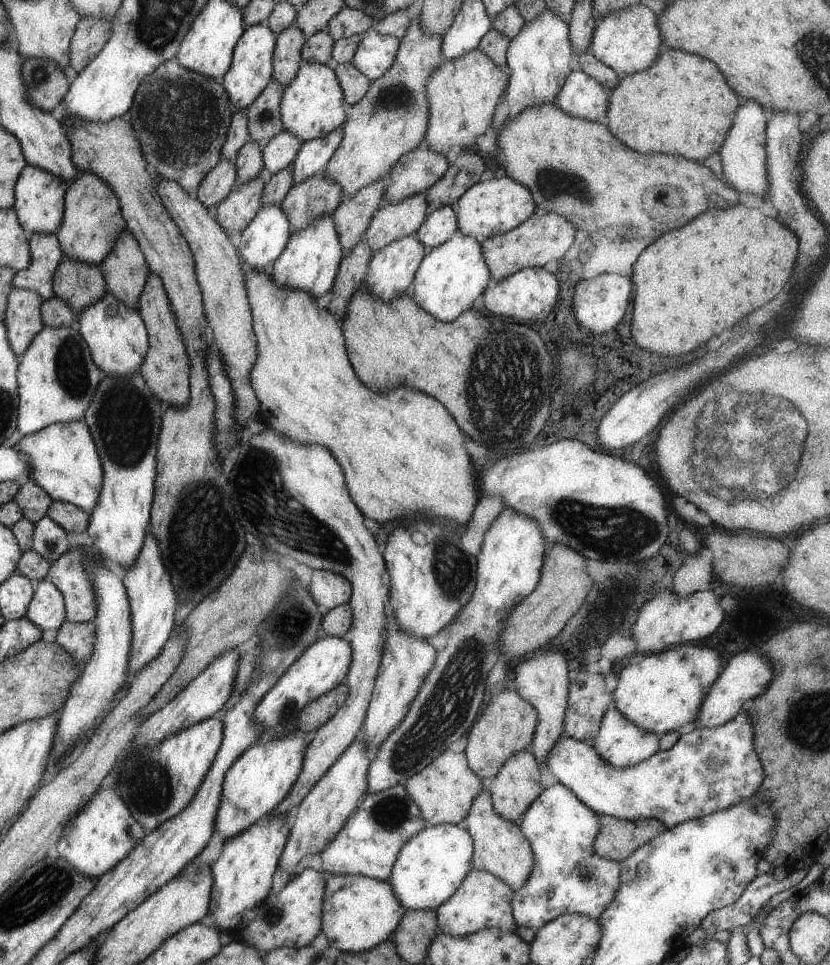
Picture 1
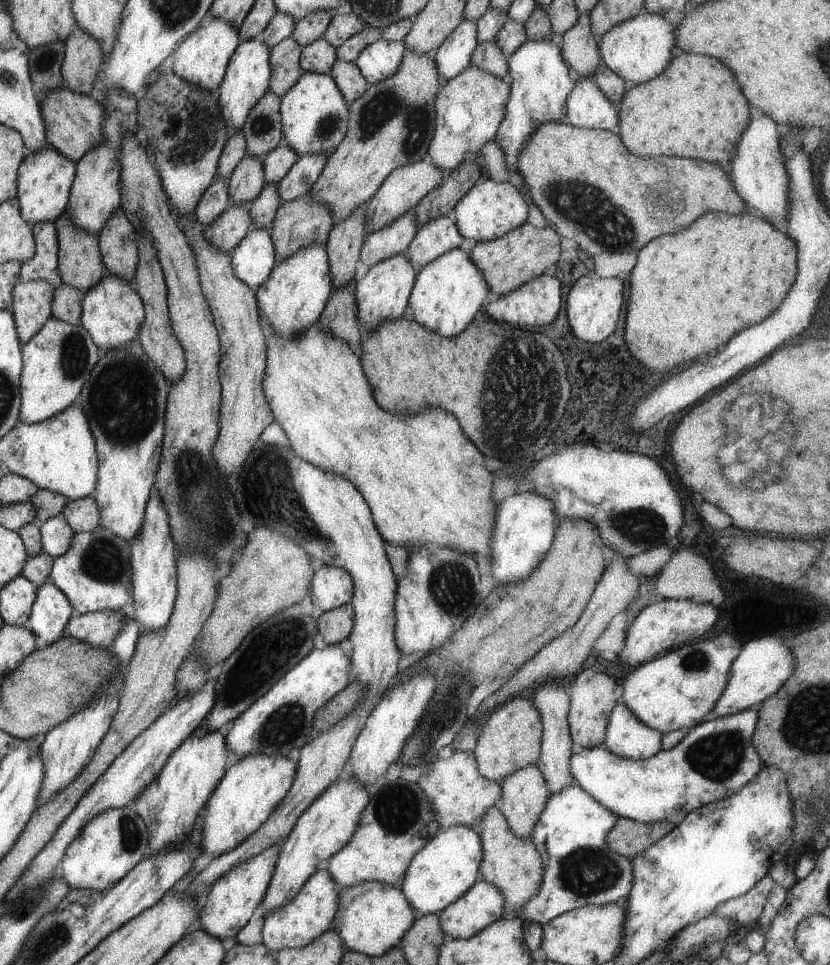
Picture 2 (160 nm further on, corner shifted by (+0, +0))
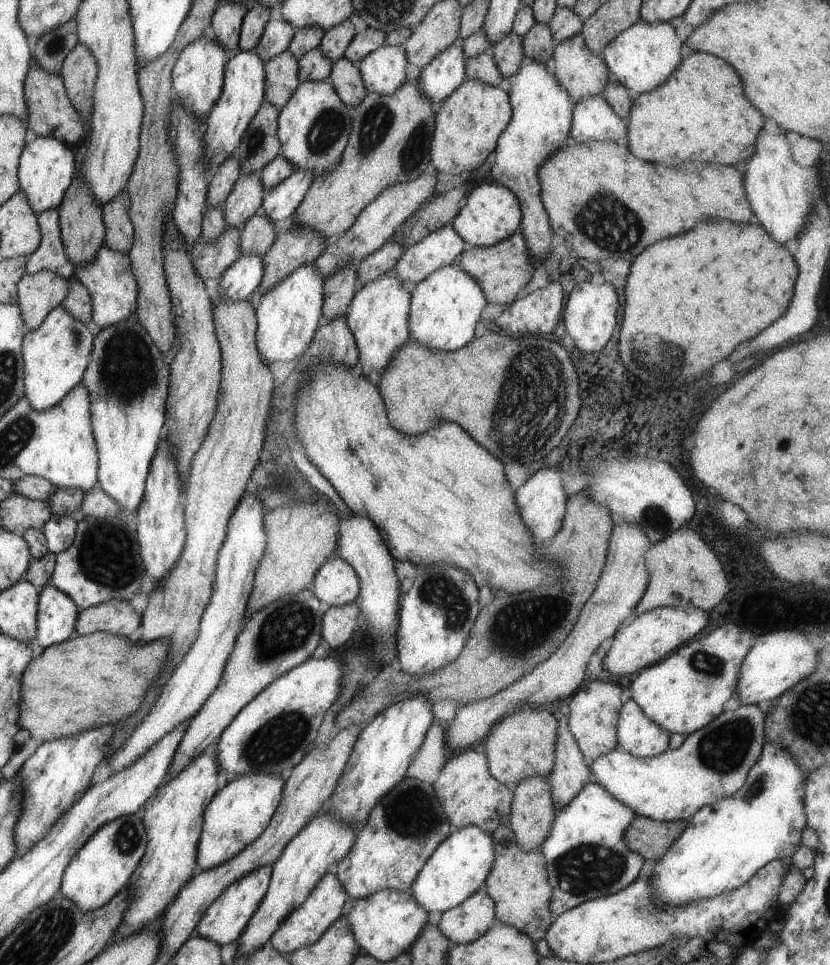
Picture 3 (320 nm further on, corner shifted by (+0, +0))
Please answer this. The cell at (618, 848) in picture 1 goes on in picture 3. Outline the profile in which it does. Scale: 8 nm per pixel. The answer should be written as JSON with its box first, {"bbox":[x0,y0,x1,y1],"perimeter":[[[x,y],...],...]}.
{"bbox":[626,816,689,862],"perimeter":[[[637,816],[626,829],[626,844],[647,862],[659,861],[684,832],[689,821],[657,821]]]}

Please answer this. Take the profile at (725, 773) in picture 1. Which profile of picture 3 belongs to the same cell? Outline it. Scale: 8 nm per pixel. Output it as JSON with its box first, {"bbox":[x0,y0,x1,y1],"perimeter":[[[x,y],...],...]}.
{"bbox":[590,705,766,822],"perimeter":[[[740,705],[734,711],[724,711],[704,728],[689,734],[680,747],[669,748],[658,756],[642,758],[616,748],[590,762],[593,782],[607,788],[614,798],[630,807],[637,816],[666,822],[688,821],[703,806],[732,797],[744,786],[747,774],[766,742],[765,718],[758,705]]]}

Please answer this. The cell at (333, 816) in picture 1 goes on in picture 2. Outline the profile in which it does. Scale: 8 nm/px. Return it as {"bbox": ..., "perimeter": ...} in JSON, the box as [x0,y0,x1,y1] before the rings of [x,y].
{"bbox":[263,777,370,916],"perimeter":[[[354,777],[338,779],[332,783],[301,815],[293,831],[281,844],[279,863],[275,876],[268,887],[267,898],[263,900],[264,916],[288,904],[304,883],[317,871],[321,860],[334,856],[349,843],[358,828],[362,812],[368,806],[370,793]]]}

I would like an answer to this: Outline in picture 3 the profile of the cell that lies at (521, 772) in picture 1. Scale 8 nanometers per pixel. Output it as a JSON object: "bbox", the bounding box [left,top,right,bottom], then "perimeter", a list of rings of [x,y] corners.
{"bbox":[508,777,556,852],"perimeter":[[[530,777],[517,784],[516,788],[513,789],[508,825],[514,833],[518,846],[524,852],[536,850],[540,852],[541,844],[548,838],[549,832],[552,830],[556,813],[548,779]]]}

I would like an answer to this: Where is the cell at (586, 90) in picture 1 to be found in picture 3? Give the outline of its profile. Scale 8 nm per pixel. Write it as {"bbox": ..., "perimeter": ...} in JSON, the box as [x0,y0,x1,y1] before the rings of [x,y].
{"bbox":[570,95,627,141],"perimeter":[[[600,95],[574,104],[570,136],[575,141],[614,141],[626,138],[627,123]]]}

